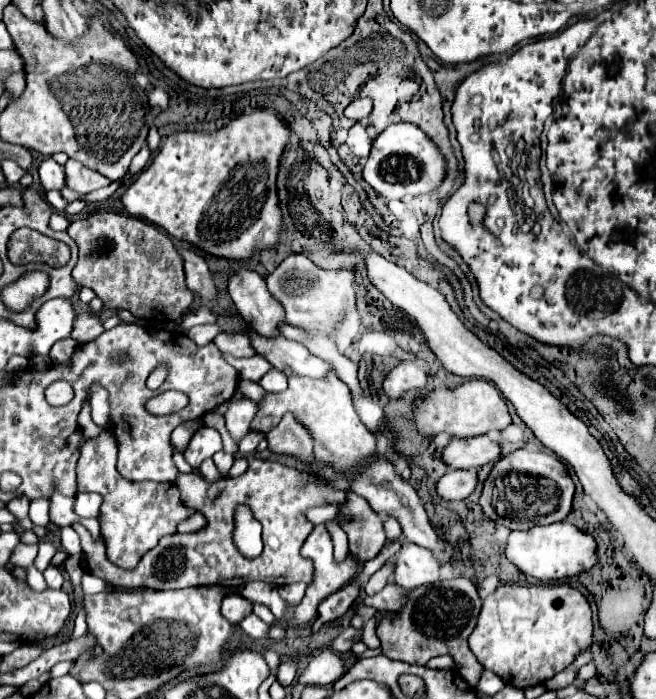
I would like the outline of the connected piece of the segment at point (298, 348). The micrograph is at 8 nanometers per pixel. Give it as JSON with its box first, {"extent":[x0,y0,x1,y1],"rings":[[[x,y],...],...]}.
{"extent":[249,332,333,378],"rings":[[[255,332],[249,336],[257,354],[265,356],[281,372],[285,366],[291,366],[295,374],[309,378],[325,378],[329,372],[333,372],[333,364],[329,360],[313,356],[299,342],[287,340],[283,336],[279,340],[263,340],[263,336],[255,336]]]}

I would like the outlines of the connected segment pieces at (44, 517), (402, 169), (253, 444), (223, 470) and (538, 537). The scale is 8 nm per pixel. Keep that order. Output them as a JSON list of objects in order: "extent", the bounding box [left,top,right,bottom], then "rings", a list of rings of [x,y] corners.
[{"extent":[29,496,51,526],"rings":[[[45,496],[39,498],[39,500],[33,500],[31,502],[31,510],[29,510],[31,522],[47,526],[49,524],[49,504],[51,504],[51,500],[45,498]]]},{"extent":[363,122,447,200],"rings":[[[397,122],[385,128],[373,142],[369,160],[363,166],[363,178],[387,200],[421,196],[437,190],[447,176],[447,160],[439,146],[417,124]]]},{"extent":[239,432,261,456],"rings":[[[251,432],[249,436],[245,436],[241,442],[239,442],[239,456],[249,456],[257,450],[257,444],[259,444],[261,436],[259,432]]]},{"extent":[213,452,235,476],"rings":[[[217,452],[217,454],[213,456],[213,462],[215,462],[215,466],[217,466],[217,470],[219,470],[221,476],[227,476],[227,474],[229,474],[229,470],[231,470],[231,466],[233,466],[233,460],[235,460],[235,456],[225,454],[225,452]]]},{"extent":[505,522,597,580],"rings":[[[559,522],[551,526],[535,526],[527,532],[511,532],[505,548],[505,556],[523,574],[537,580],[563,580],[589,572],[597,566],[597,540],[569,522]]]}]

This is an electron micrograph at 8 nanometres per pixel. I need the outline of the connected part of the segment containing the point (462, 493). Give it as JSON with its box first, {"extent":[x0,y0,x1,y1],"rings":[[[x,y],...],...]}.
{"extent":[437,470,477,500],"rings":[[[449,470],[437,482],[437,494],[447,500],[465,500],[477,488],[477,472],[475,470]]]}

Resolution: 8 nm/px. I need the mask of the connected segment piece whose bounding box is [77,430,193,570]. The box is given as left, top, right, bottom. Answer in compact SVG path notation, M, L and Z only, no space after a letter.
M103 430L95 438L83 438L79 450L81 456L77 462L77 492L99 492L103 496L99 524L107 544L107 558L123 570L133 570L143 554L155 548L163 536L173 534L175 526L193 514L193 510L181 504L175 484L125 480L115 468L117 442L109 430Z

